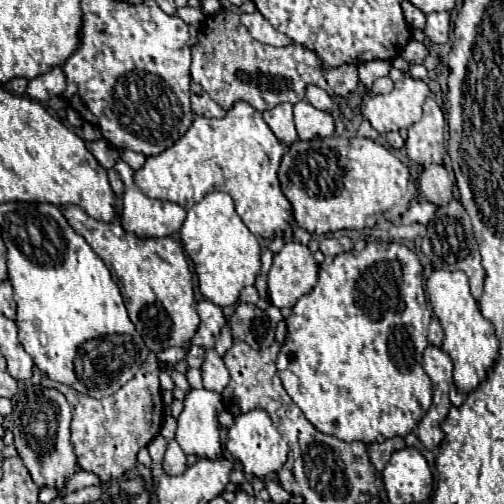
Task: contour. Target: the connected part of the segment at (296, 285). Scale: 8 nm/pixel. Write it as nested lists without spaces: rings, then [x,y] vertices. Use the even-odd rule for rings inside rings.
[[[287,242],[280,253],[274,255],[268,273],[268,297],[278,309],[292,307],[304,293],[316,285],[318,265],[310,249],[302,243]]]

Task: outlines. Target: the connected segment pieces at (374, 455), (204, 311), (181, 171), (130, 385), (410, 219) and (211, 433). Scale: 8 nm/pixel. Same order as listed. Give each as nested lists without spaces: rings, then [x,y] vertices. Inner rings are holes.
[[[392,437],[392,439],[386,439],[386,441],[382,441],[382,443],[370,443],[370,445],[368,445],[370,463],[374,465],[378,477],[382,477],[384,465],[388,463],[392,451],[398,451],[398,449],[402,449],[402,447],[404,447],[404,439],[402,439],[402,437]]]
[[[202,299],[198,303],[198,311],[200,315],[200,325],[196,335],[190,339],[190,345],[200,345],[200,347],[214,347],[216,337],[220,333],[220,327],[226,323],[222,309],[218,305],[214,305],[212,301]]]
[[[238,101],[222,119],[196,117],[192,127],[186,131],[186,135],[178,139],[172,147],[168,147],[164,153],[156,157],[148,157],[144,167],[134,173],[134,179],[136,179],[136,185],[144,191],[144,195],[148,195],[150,199],[172,201],[182,205],[184,209],[190,209],[194,203],[202,201],[202,197],[208,195],[210,191],[222,189],[234,197],[236,213],[242,217],[244,225],[256,237],[272,239],[272,237],[284,235],[292,219],[292,205],[282,193],[280,181],[278,181],[278,167],[284,153],[286,153],[286,145],[278,141],[278,137],[262,119],[262,113],[258,113],[246,101]]]
[[[150,353],[140,371],[124,387],[106,399],[92,399],[76,389],[56,383],[42,375],[42,385],[58,389],[72,407],[72,445],[78,457],[78,467],[100,477],[102,483],[120,477],[136,465],[136,453],[146,447],[158,433],[166,417],[164,401],[158,383],[160,365],[156,353]]]
[[[420,197],[420,201],[414,201],[402,216],[402,222],[405,224],[418,222],[426,225],[426,223],[432,219],[432,215],[436,213],[436,209],[438,209],[438,207],[436,207],[434,203],[428,203],[428,199]]]
[[[190,389],[184,399],[184,409],[178,417],[178,429],[176,429],[176,441],[182,447],[186,455],[194,453],[198,457],[216,459],[222,455],[222,445],[218,437],[218,413],[224,409],[222,395],[208,389]]]

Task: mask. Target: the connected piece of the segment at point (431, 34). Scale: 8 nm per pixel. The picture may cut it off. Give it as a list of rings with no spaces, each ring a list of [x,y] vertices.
[[[448,11],[430,13],[426,17],[424,33],[432,43],[448,43],[448,35],[450,35],[450,15],[448,15]]]

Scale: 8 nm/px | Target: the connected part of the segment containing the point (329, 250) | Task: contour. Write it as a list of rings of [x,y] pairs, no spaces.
[[[340,237],[340,239],[322,239],[320,241],[320,251],[326,255],[326,259],[332,259],[340,253],[346,253],[354,247],[354,243],[348,237]]]

